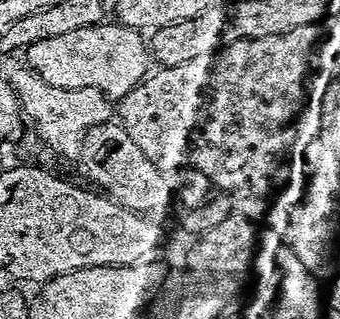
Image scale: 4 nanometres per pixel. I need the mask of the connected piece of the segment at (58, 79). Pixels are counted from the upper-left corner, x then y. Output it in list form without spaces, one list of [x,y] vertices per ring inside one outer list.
[[[102,22],[87,28],[71,30],[59,37],[36,41],[24,49],[28,67],[43,82],[59,88],[97,87],[110,98],[126,96],[147,75],[145,67],[151,64],[146,41],[136,28],[127,28],[116,22]]]

